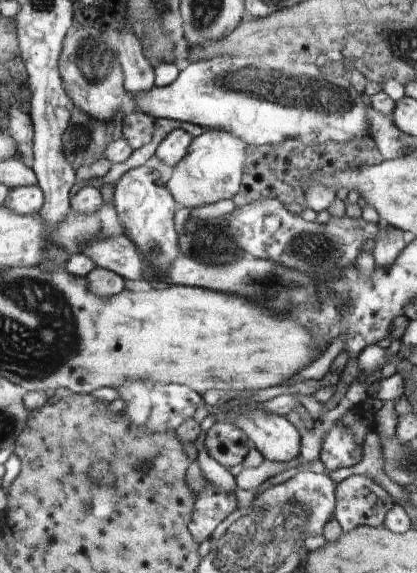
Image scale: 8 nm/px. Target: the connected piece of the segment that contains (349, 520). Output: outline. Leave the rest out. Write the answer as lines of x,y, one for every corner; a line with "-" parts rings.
350,475
335,485
334,519
346,533
357,527
383,526
394,505
391,497
370,475

